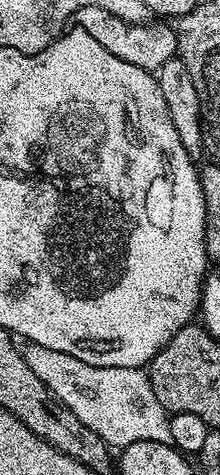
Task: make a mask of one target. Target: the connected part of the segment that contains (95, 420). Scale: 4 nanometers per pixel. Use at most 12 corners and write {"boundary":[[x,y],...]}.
{"boundary":[[33,344],[26,362],[109,449],[168,443],[144,368]]}

